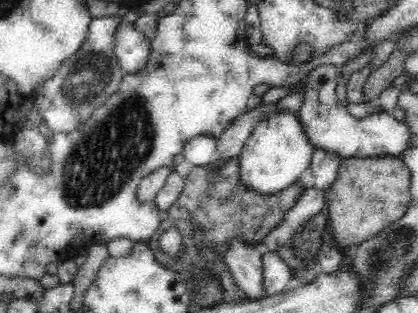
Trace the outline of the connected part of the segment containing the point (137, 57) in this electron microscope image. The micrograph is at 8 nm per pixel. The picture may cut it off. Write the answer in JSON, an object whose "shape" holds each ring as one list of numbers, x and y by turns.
{"shape":[[119,22,114,36,114,53,125,74,139,74,147,68,151,40,144,37,132,23]]}

